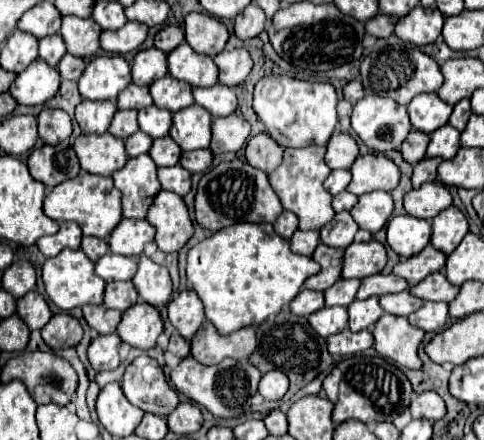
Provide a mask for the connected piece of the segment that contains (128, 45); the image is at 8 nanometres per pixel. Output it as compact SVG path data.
M127 22L119 30L103 30L99 36L99 44L103 50L111 54L125 54L137 50L147 38L147 26L139 22Z

